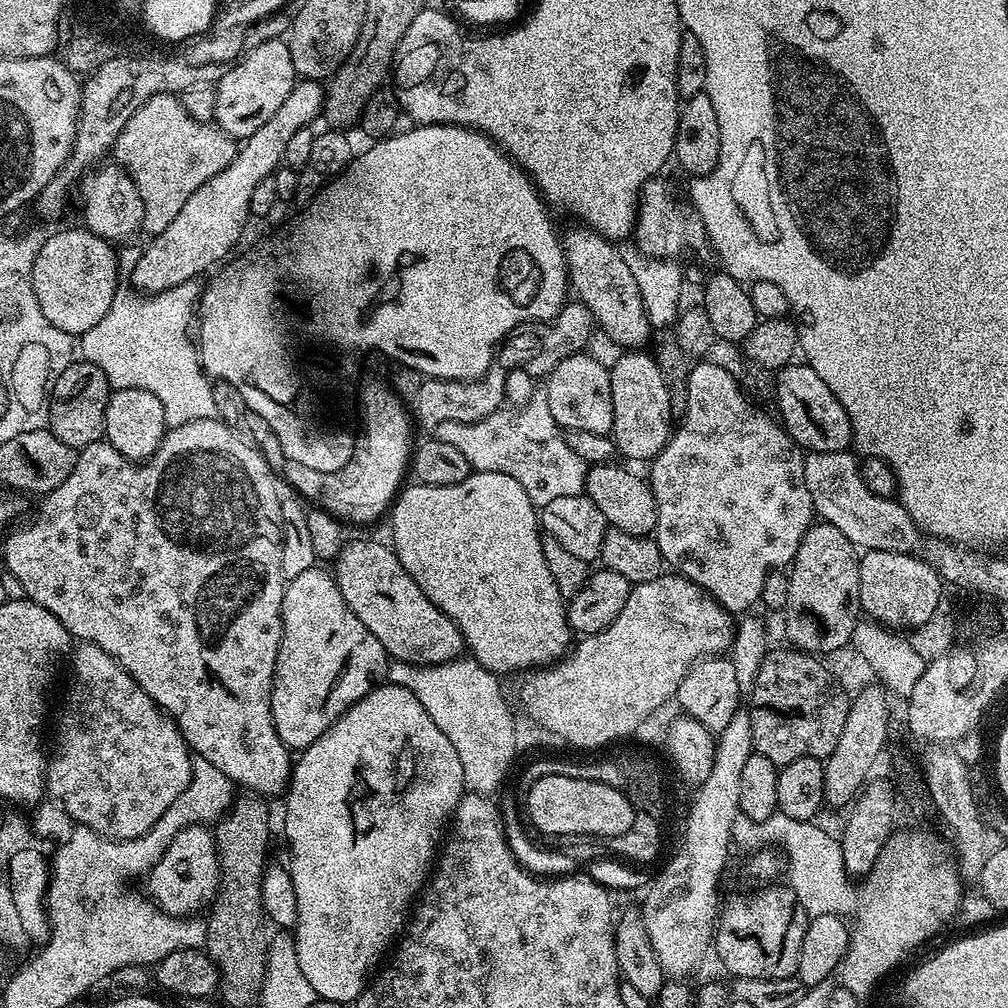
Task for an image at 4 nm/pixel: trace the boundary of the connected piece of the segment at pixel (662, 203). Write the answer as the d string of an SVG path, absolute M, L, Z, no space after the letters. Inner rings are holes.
M664 178L647 180L640 192L640 206L636 209L635 240L638 252L646 257L680 258L684 248L688 252L700 252L709 247L704 223L695 207L688 202L683 204L668 189Z

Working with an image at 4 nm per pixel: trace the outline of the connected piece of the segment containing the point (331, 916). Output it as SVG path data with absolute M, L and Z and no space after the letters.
M384 682L373 688L371 692L367 692L328 727L326 734L322 734L310 747L299 753L292 770L292 779L289 780L286 789L288 801L284 804L284 836L288 839L289 850L292 851L290 871L294 882L294 894L298 894L298 918L294 929L298 966L302 966L302 974L306 982L314 986L319 999L342 1002L348 1006L364 992L364 985L370 973L381 963L382 957L389 951L393 941L405 931L410 909L417 897L421 895L433 871L438 845L465 791L462 762L458 762L458 754L454 751L454 746L450 746L450 738L446 738L446 734L442 734L442 730L434 726L434 718L426 714L422 702L418 702L418 698L410 694L410 690L397 684Z

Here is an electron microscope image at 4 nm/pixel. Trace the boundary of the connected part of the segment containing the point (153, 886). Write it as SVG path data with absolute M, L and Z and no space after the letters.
M199 824L183 828L170 842L152 871L147 873L147 880L147 895L160 911L185 918L195 917L200 911L203 913L220 891L220 859L216 857L213 833Z

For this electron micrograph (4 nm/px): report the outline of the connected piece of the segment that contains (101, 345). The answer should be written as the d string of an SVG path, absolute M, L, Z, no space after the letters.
M199 279L187 280L178 286L170 286L170 290L162 290L155 294L137 294L135 291L117 291L112 299L110 310L102 318L86 330L79 337L78 352L88 363L98 366L102 374L106 374L109 385L113 389L133 388L134 390L147 390L154 394L158 402L162 402L164 422L168 428L186 426L186 422L199 420L215 420L214 397L212 395L213 381L204 372L200 365L200 353L197 345L188 337L188 327L193 327L194 313L198 308L198 301L202 291Z

